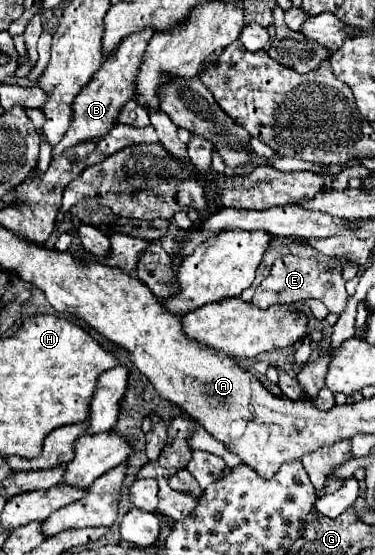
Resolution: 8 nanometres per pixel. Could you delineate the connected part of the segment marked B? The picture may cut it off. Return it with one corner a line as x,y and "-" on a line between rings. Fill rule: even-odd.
145,29
141,33
133,33
129,37
125,37
117,51
105,59
105,63
101,65
101,69
95,73
93,81
77,95
75,103
73,103
73,121
69,131
65,133
65,137
59,141
59,145
53,147
53,159
57,155
61,155
65,149
77,145
77,143
85,143
85,141
99,141
103,139
117,123
119,111
121,107
133,99
133,85
135,85
135,75
139,71
145,47
149,43
149,39
153,37
153,29

